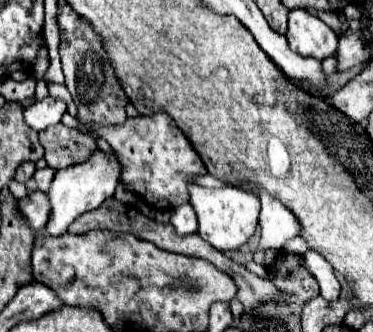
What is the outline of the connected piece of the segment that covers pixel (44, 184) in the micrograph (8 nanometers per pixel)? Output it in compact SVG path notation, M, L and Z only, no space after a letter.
M46 166L46 168L42 168L42 170L36 170L34 180L36 180L36 184L38 184L38 190L48 192L48 190L50 190L50 184L52 184L52 180L54 180L54 174L56 174L56 170L50 168L50 166Z

